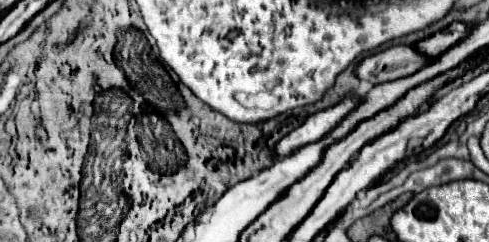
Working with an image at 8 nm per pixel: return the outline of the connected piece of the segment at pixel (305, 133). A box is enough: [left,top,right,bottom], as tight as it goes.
[273,97,361,159]

